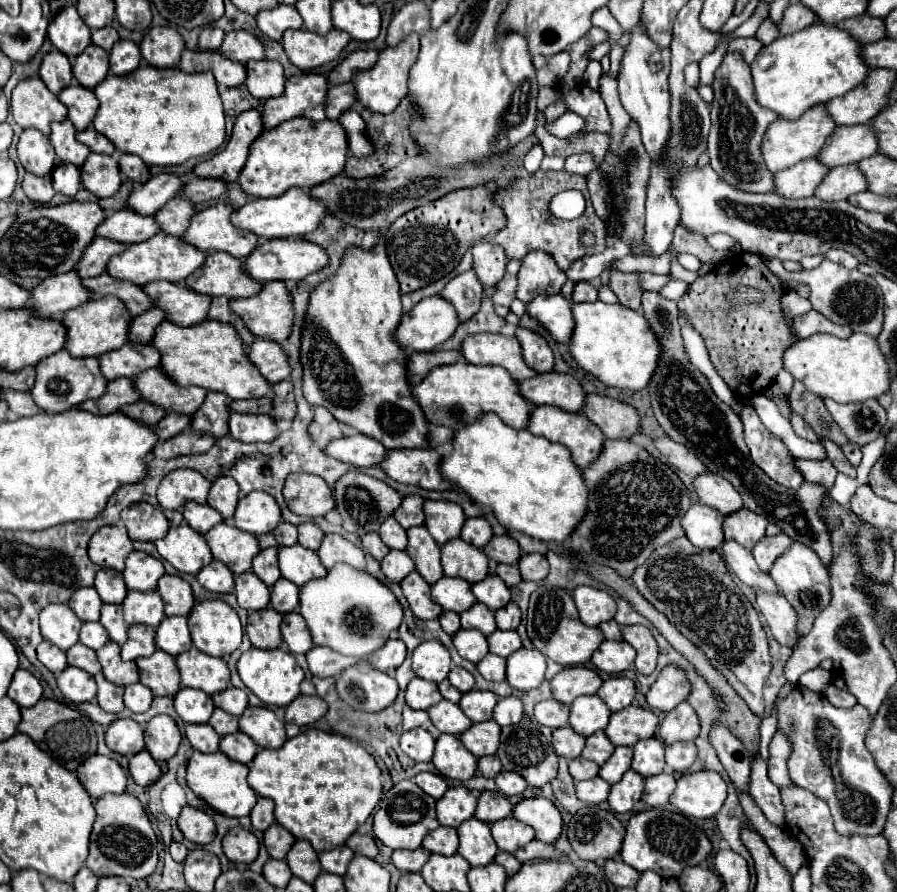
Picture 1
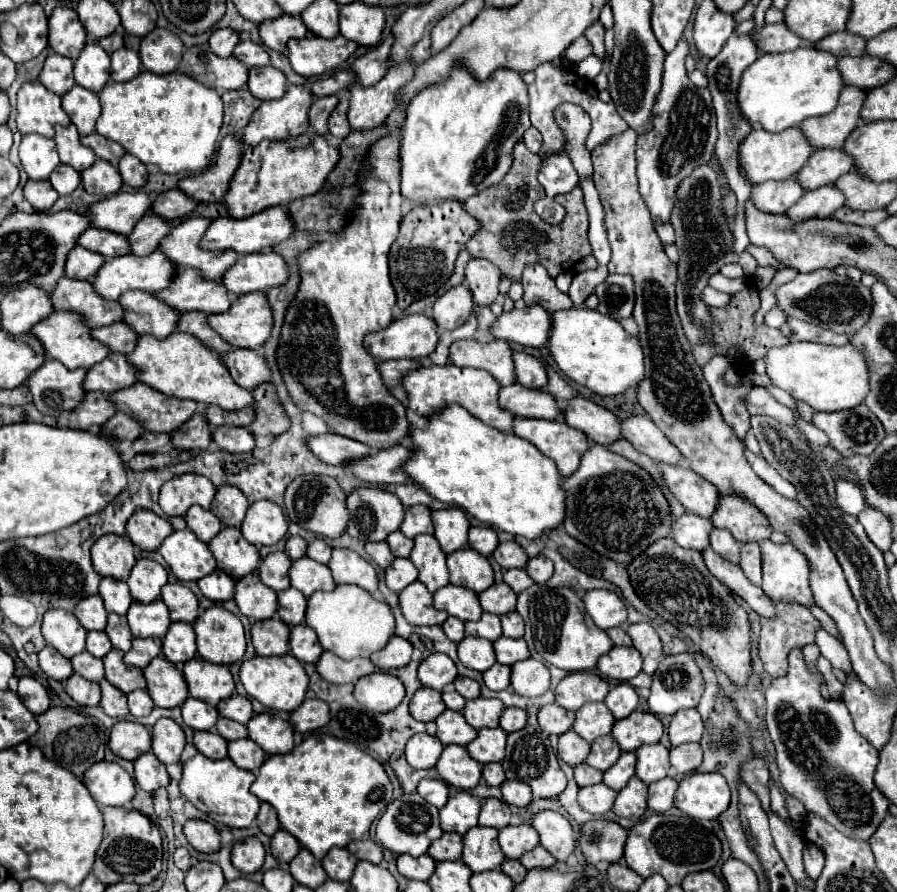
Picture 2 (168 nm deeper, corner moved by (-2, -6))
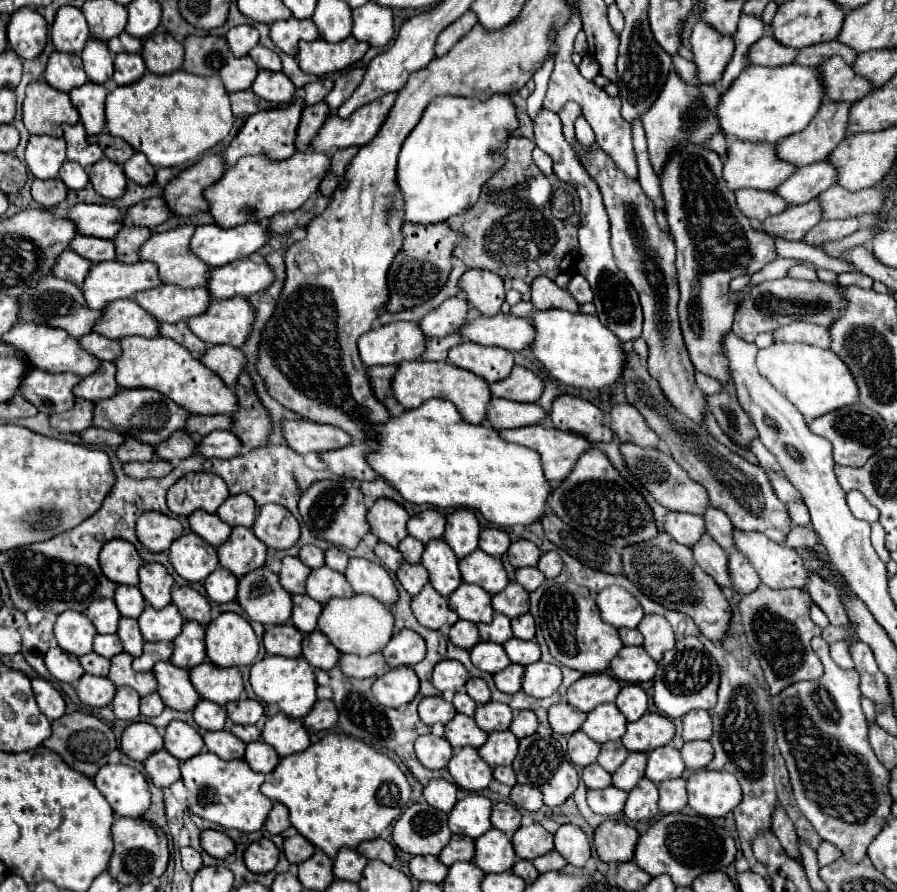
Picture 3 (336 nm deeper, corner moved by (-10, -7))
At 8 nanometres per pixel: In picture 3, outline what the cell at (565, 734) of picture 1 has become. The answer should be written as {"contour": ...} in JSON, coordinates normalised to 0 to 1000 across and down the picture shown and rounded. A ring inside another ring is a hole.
{"contour":[[[642,820],[633,826],[633,849],[640,858],[653,860],[664,853],[667,844],[669,844],[669,833],[660,831],[653,822]]]}

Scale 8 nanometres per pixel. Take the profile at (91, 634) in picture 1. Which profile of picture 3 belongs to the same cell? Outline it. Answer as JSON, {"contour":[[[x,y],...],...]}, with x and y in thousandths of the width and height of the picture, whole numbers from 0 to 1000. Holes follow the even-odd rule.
{"contour":[[[107,712],[105,714],[105,730],[109,732],[109,734],[114,734],[114,737],[118,737],[118,739],[125,739],[127,734],[132,734],[132,732],[136,732],[138,728],[136,728],[136,721],[134,721],[134,716],[129,714],[129,712]]]}

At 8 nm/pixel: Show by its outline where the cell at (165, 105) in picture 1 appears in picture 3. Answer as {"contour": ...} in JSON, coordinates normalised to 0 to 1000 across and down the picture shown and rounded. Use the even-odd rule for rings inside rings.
{"contour":[[[194,80],[190,84],[172,84],[163,82],[156,91],[147,95],[129,98],[118,109],[118,145],[123,151],[134,154],[147,163],[149,169],[156,169],[165,176],[165,180],[178,187],[201,187],[212,180],[219,180],[227,169],[236,167],[245,160],[259,145],[261,131],[256,124],[254,104],[243,86],[221,86],[207,80]]]}

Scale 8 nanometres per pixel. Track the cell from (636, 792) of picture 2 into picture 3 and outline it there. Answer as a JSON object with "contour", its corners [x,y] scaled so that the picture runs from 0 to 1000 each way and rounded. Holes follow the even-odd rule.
{"contour":[[[713,873],[702,887],[696,911],[705,920],[727,920],[734,916],[734,882],[725,873]]]}

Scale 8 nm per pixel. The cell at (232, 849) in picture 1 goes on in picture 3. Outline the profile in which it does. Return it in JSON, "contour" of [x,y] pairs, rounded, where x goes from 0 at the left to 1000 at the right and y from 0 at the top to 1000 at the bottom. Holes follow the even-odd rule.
{"contour":[[[292,938],[272,954],[272,967],[281,979],[299,979],[310,967],[310,952],[301,941]]]}

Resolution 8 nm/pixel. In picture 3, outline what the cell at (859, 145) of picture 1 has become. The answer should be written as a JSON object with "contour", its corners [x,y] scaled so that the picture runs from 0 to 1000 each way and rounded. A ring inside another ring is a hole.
{"contour":[[[912,180],[899,187],[890,187],[885,196],[881,196],[865,216],[874,221],[881,230],[901,228],[903,223],[910,223],[916,214],[932,207],[934,192],[925,180]]]}

